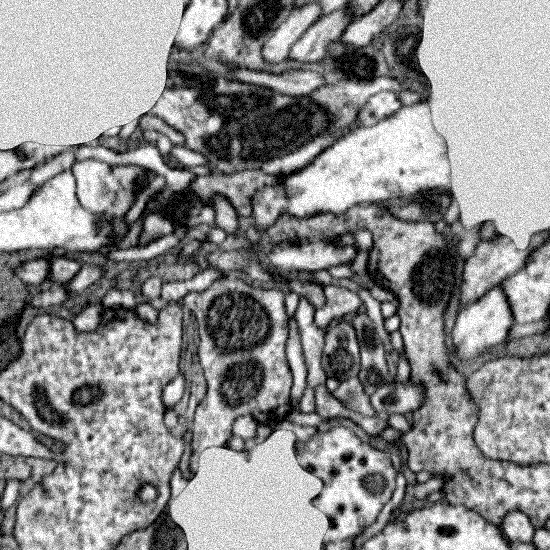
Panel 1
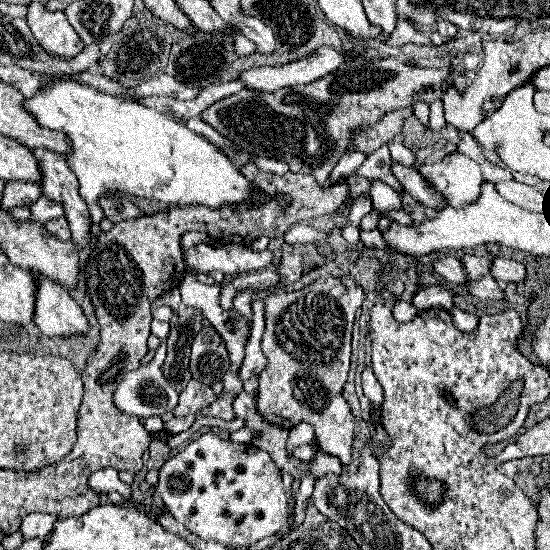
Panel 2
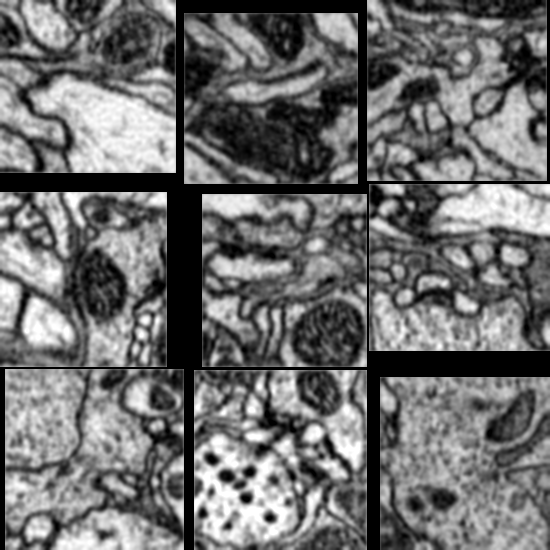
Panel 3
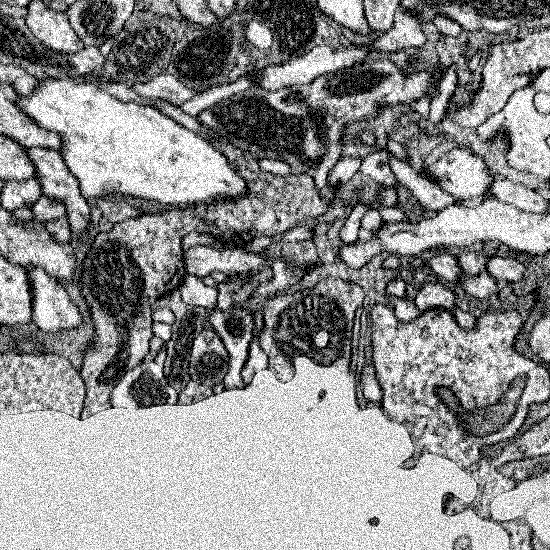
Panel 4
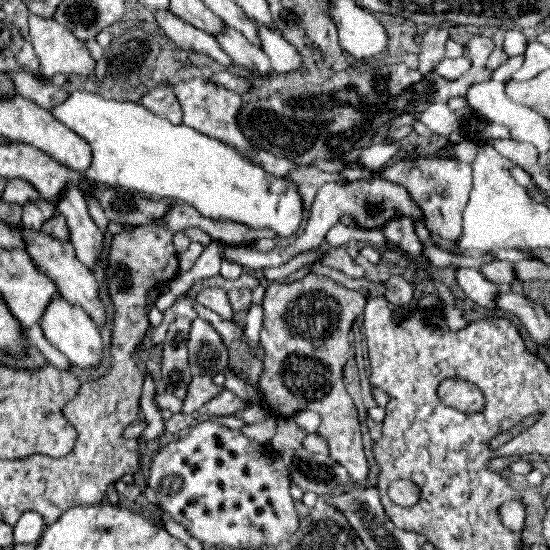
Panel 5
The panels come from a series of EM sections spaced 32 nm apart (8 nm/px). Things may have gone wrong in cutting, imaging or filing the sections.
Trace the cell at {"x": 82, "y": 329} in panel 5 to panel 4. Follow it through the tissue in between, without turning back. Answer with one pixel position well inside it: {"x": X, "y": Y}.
{"x": 53, "y": 309}

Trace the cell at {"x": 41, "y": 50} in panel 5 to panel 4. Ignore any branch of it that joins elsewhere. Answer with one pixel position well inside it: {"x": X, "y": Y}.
{"x": 53, "y": 29}

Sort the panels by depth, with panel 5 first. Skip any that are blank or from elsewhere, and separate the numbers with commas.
5, 1, 3, 2, 4

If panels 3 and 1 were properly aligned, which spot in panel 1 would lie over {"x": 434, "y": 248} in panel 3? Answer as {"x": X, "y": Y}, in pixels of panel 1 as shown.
{"x": 117, "y": 264}

